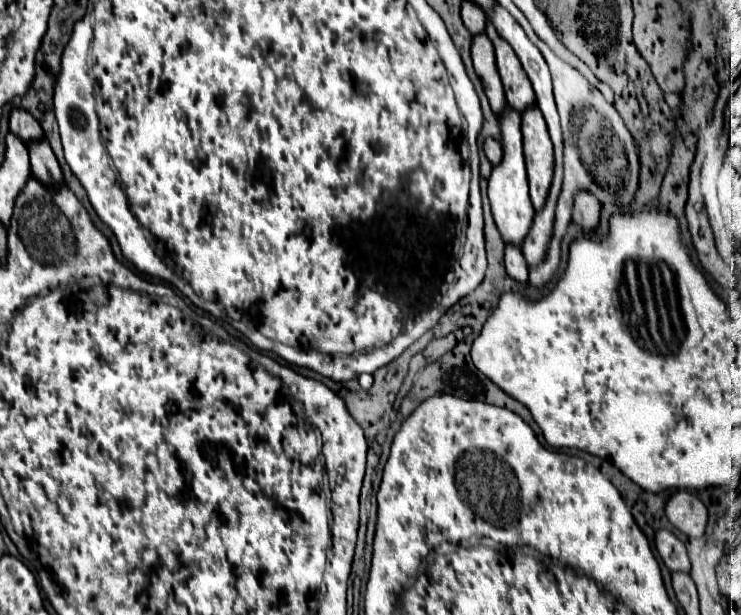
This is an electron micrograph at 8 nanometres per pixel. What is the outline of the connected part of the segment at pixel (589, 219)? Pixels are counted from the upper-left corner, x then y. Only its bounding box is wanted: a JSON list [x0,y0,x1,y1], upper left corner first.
[573,192,601,232]

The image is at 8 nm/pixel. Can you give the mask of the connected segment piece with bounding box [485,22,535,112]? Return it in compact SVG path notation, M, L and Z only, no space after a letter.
M489 22L485 28L485 34L491 38L495 46L495 60L497 60L497 70L501 74L501 82L505 86L505 98L507 104L523 112L525 108L535 104L533 98L533 88L529 86L529 78L525 78L525 70L521 70L521 62L517 62L517 56L513 50L509 50L509 44L499 38L497 30L493 30L493 24Z

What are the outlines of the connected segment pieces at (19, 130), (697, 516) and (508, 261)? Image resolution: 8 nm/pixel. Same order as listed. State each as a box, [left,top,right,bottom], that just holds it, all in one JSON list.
[[9,110,43,144],[665,490,707,536],[505,246,529,284]]

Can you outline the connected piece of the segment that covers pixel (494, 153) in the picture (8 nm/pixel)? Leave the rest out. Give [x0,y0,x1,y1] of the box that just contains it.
[483,138,503,166]

